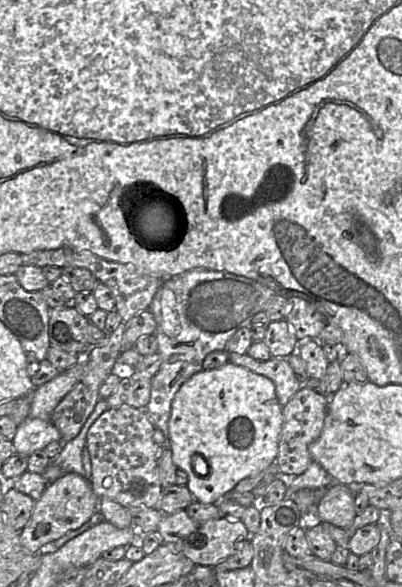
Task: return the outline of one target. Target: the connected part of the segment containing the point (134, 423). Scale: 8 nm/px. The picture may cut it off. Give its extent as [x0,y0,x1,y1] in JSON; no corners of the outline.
[86,406,164,508]

